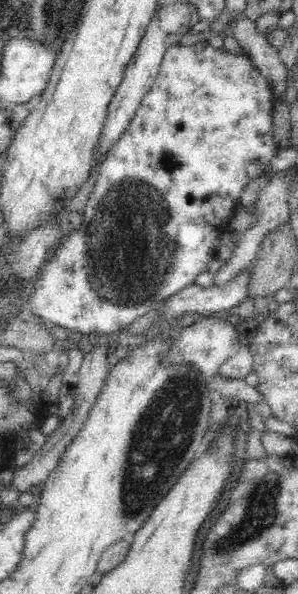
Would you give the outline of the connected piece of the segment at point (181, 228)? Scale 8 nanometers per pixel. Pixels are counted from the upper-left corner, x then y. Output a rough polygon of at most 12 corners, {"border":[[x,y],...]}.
{"border":[[168,47],[25,294],[110,335],[208,271],[280,148],[250,56]]}

